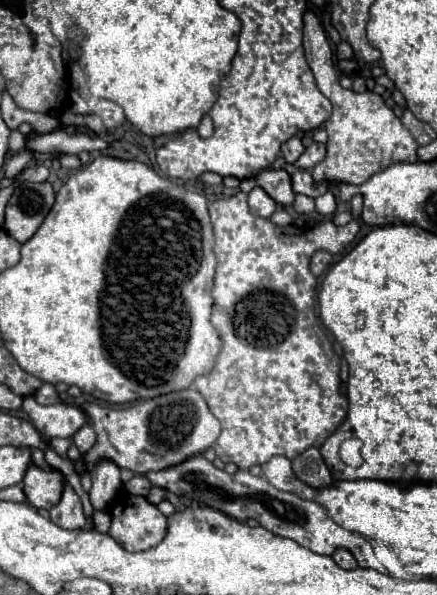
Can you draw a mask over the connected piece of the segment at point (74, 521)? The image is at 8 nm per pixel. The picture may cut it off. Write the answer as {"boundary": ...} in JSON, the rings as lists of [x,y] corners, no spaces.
{"boundary":[[[64,480],[64,490],[62,490],[60,504],[50,510],[50,520],[56,526],[64,528],[64,530],[86,528],[86,518],[84,518],[84,512],[82,512],[82,502],[80,502],[78,494],[72,490],[72,486],[66,480]]]}

